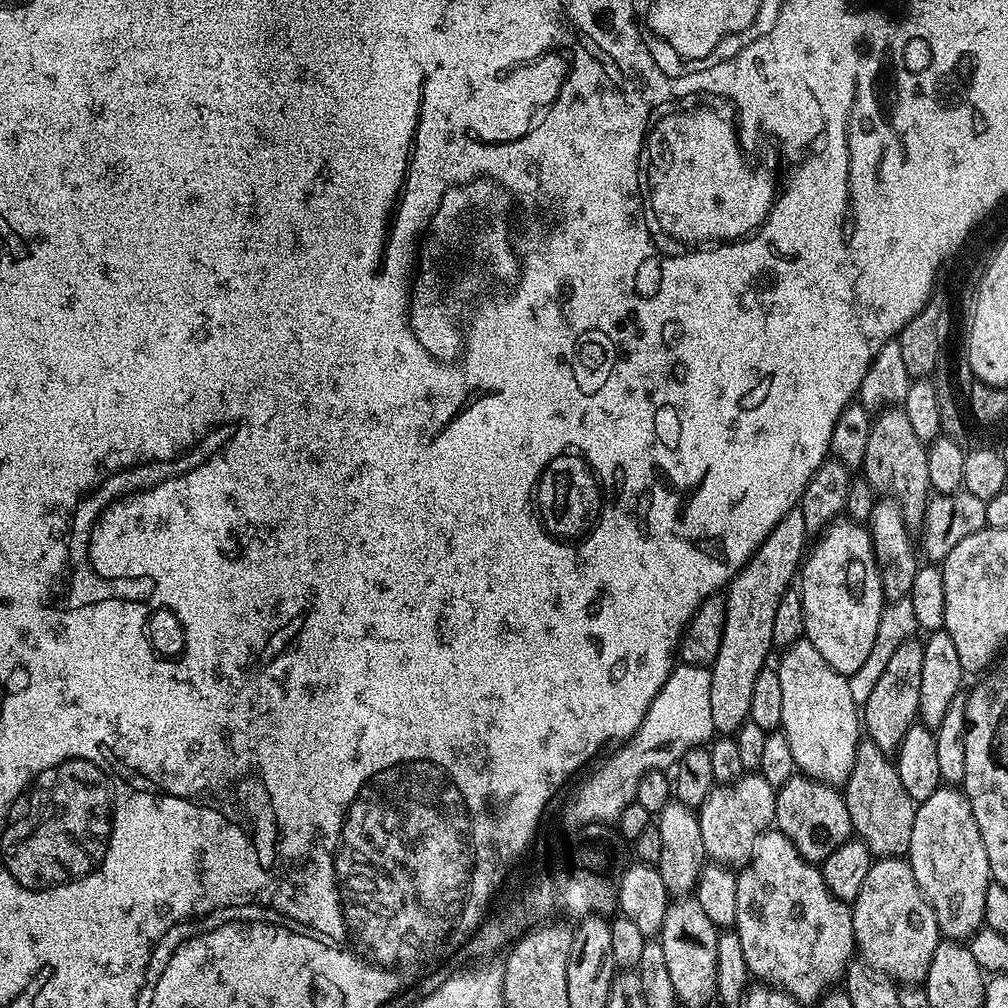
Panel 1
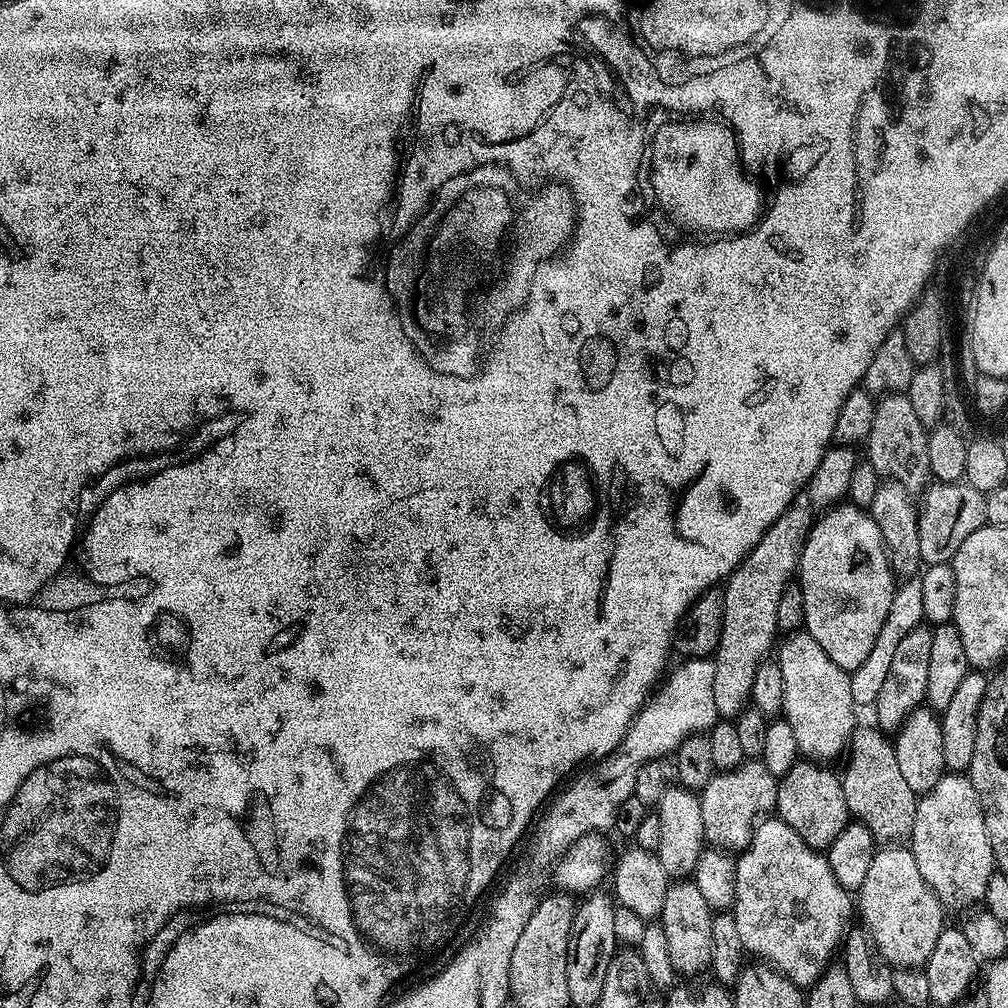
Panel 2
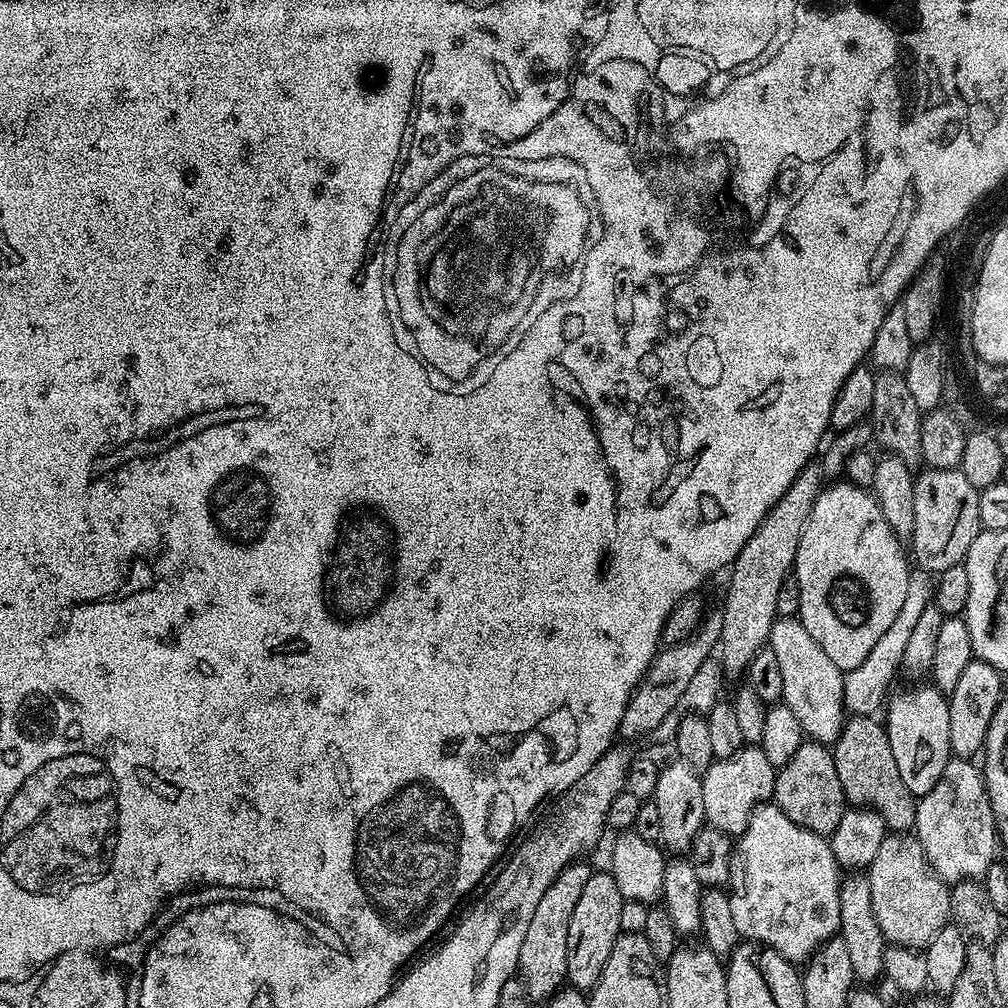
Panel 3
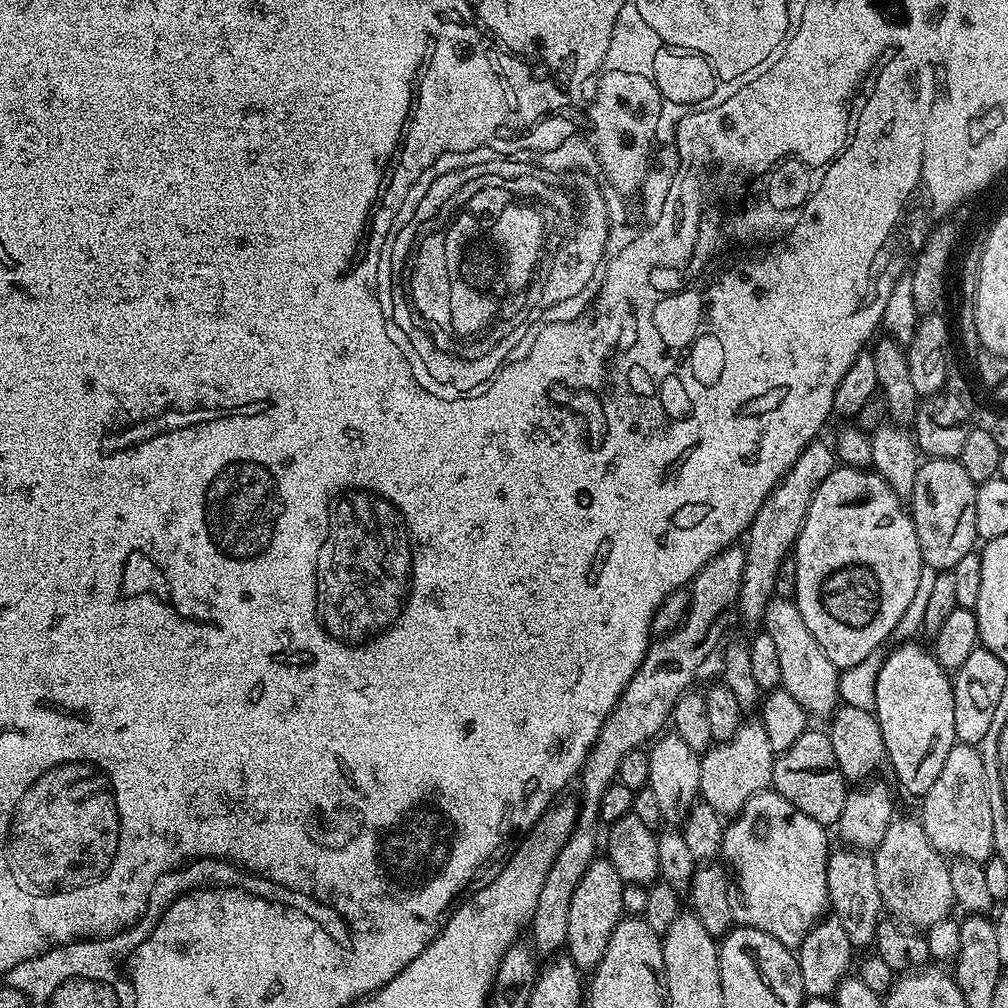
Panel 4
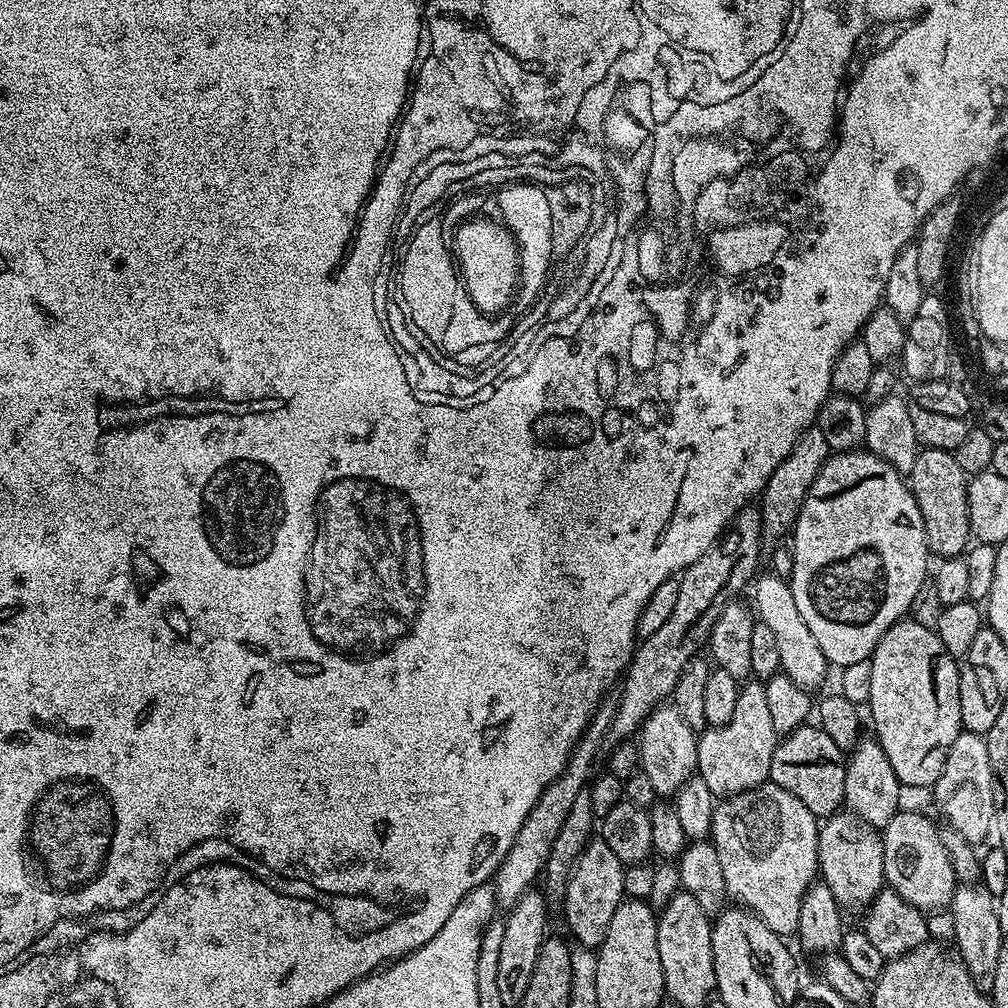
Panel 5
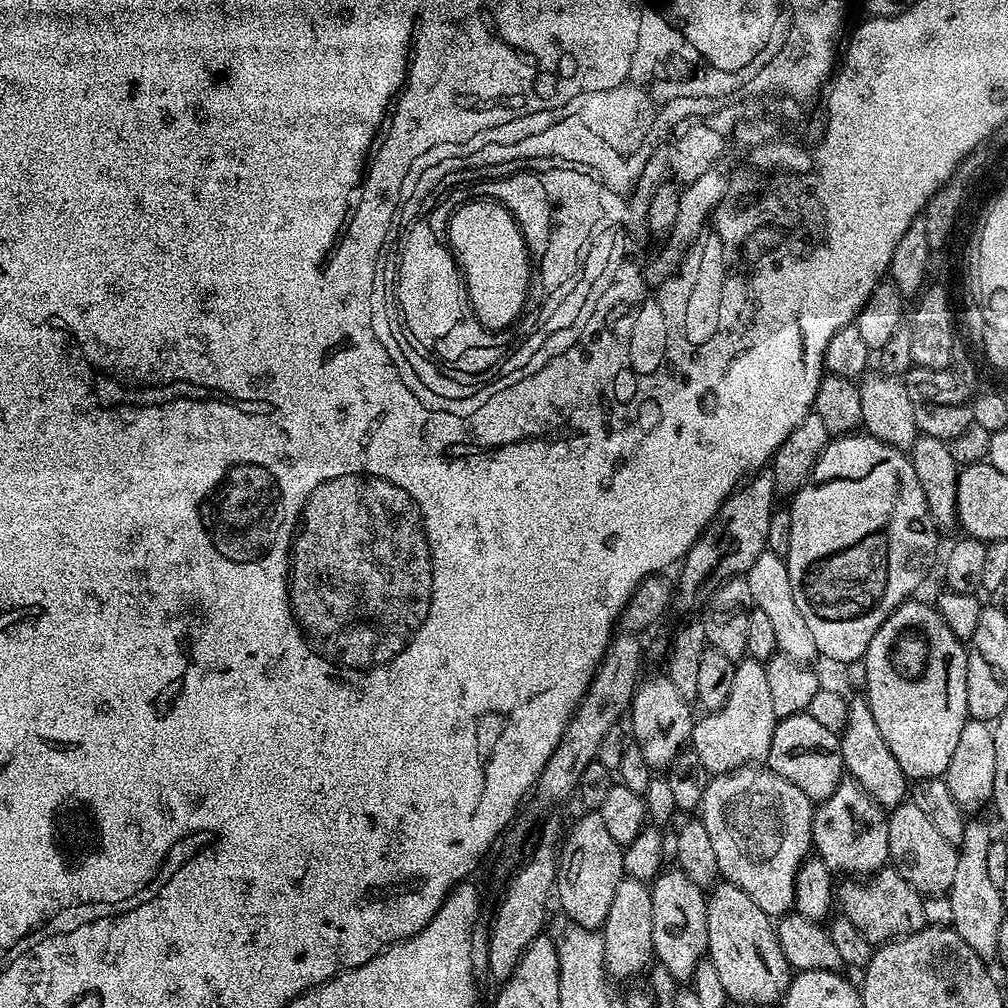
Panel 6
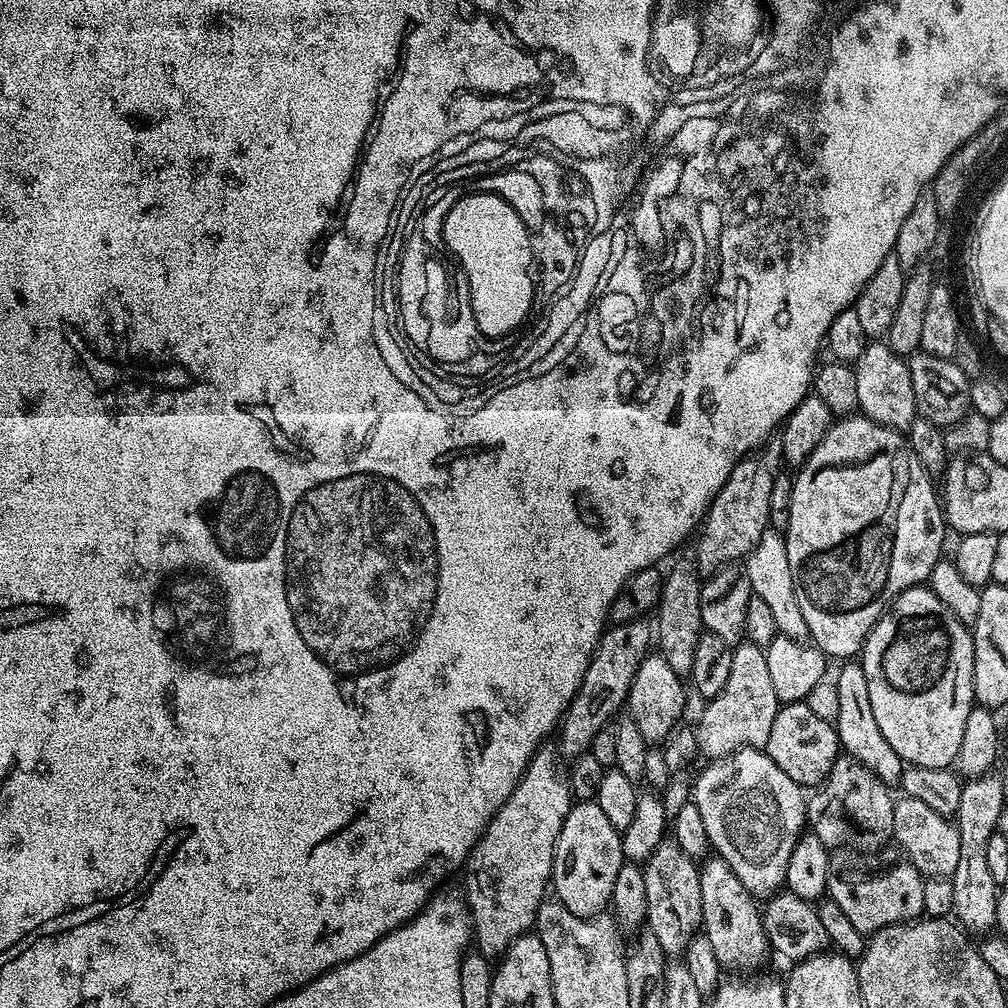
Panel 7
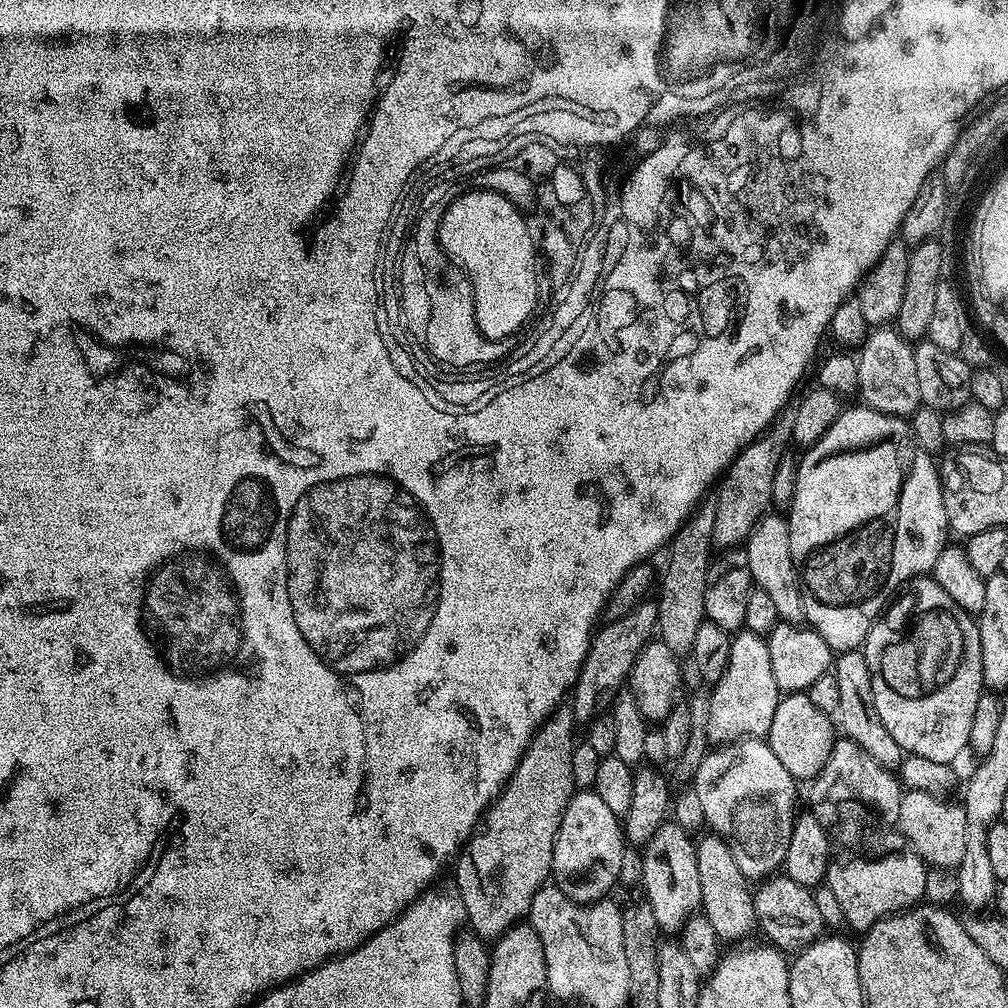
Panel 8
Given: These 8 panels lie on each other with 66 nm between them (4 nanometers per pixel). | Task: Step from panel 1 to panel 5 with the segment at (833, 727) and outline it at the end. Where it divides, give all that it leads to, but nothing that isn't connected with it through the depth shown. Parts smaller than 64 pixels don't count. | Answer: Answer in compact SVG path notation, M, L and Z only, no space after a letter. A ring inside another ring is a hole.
M774 574L767 575L764 577L761 575L754 584L754 589L756 588L755 615L758 617L759 623L770 626L770 631L778 641L778 650L782 657L781 673L792 679L800 688L815 690L823 682L824 675L830 671L828 659L822 654L818 641L814 638L814 634L810 634L810 630L806 627L806 622L798 610L798 605L794 603L791 583Z

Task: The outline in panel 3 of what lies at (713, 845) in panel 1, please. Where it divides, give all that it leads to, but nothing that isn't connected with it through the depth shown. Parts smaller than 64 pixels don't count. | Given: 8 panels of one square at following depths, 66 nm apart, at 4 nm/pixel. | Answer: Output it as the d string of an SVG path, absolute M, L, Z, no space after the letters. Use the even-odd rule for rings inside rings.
M758 746L742 747L738 754L730 758L713 759L700 777L705 821L730 837L739 837L746 830L753 810L773 799L776 773L777 769L773 768L770 758L766 758Z

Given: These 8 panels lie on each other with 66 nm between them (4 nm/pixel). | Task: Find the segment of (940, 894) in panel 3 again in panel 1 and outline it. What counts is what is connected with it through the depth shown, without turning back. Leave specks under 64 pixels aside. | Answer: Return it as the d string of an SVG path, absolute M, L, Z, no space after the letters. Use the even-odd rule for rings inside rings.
M904 858L873 859L862 881L862 890L858 890L858 898L851 901L850 907L859 959L901 985L923 985L942 935L935 910L919 889L909 861Z

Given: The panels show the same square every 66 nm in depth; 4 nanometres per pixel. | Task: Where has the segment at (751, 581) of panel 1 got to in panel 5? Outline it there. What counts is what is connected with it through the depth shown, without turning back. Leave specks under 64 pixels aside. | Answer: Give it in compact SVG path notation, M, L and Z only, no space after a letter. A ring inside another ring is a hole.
M818 427L804 429L798 438L796 445L778 462L778 470L770 474L766 482L758 504L760 510L760 526L765 537L776 540L779 536L787 537L793 531L796 519L800 513L800 507L804 505L804 499L808 493L808 488L818 478L822 466L828 461L830 449L826 442L826 434Z

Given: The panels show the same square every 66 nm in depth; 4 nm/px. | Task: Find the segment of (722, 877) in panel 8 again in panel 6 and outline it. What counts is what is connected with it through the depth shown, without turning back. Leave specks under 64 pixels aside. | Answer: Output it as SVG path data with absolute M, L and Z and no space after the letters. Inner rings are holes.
M720 882L707 893L707 959L711 960L729 1001L740 1004L772 1004L788 991L794 975L782 954L773 917L768 916L738 886Z

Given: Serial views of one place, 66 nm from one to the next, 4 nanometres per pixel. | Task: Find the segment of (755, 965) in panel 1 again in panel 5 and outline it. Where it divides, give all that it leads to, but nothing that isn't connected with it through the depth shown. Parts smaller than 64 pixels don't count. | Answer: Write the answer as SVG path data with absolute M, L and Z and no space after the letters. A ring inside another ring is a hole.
M765 782L758 788L739 792L736 796L721 799L712 815L710 839L718 850L722 861L722 875L726 877L726 890L729 897L739 907L748 909L770 930L785 938L791 937L800 926L802 898L811 884L817 883L820 863L818 862L818 817L806 810L803 802L798 802L790 790L771 782Z

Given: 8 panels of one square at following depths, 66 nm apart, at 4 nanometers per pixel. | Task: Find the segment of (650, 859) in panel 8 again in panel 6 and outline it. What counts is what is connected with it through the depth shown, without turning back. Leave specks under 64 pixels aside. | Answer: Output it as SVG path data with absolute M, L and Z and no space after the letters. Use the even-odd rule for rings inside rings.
M676 866L661 871L651 881L650 887L653 898L653 957L659 967L665 968L676 981L691 981L694 970L708 951L708 902L705 889L690 882L690 878L686 878L686 874Z

